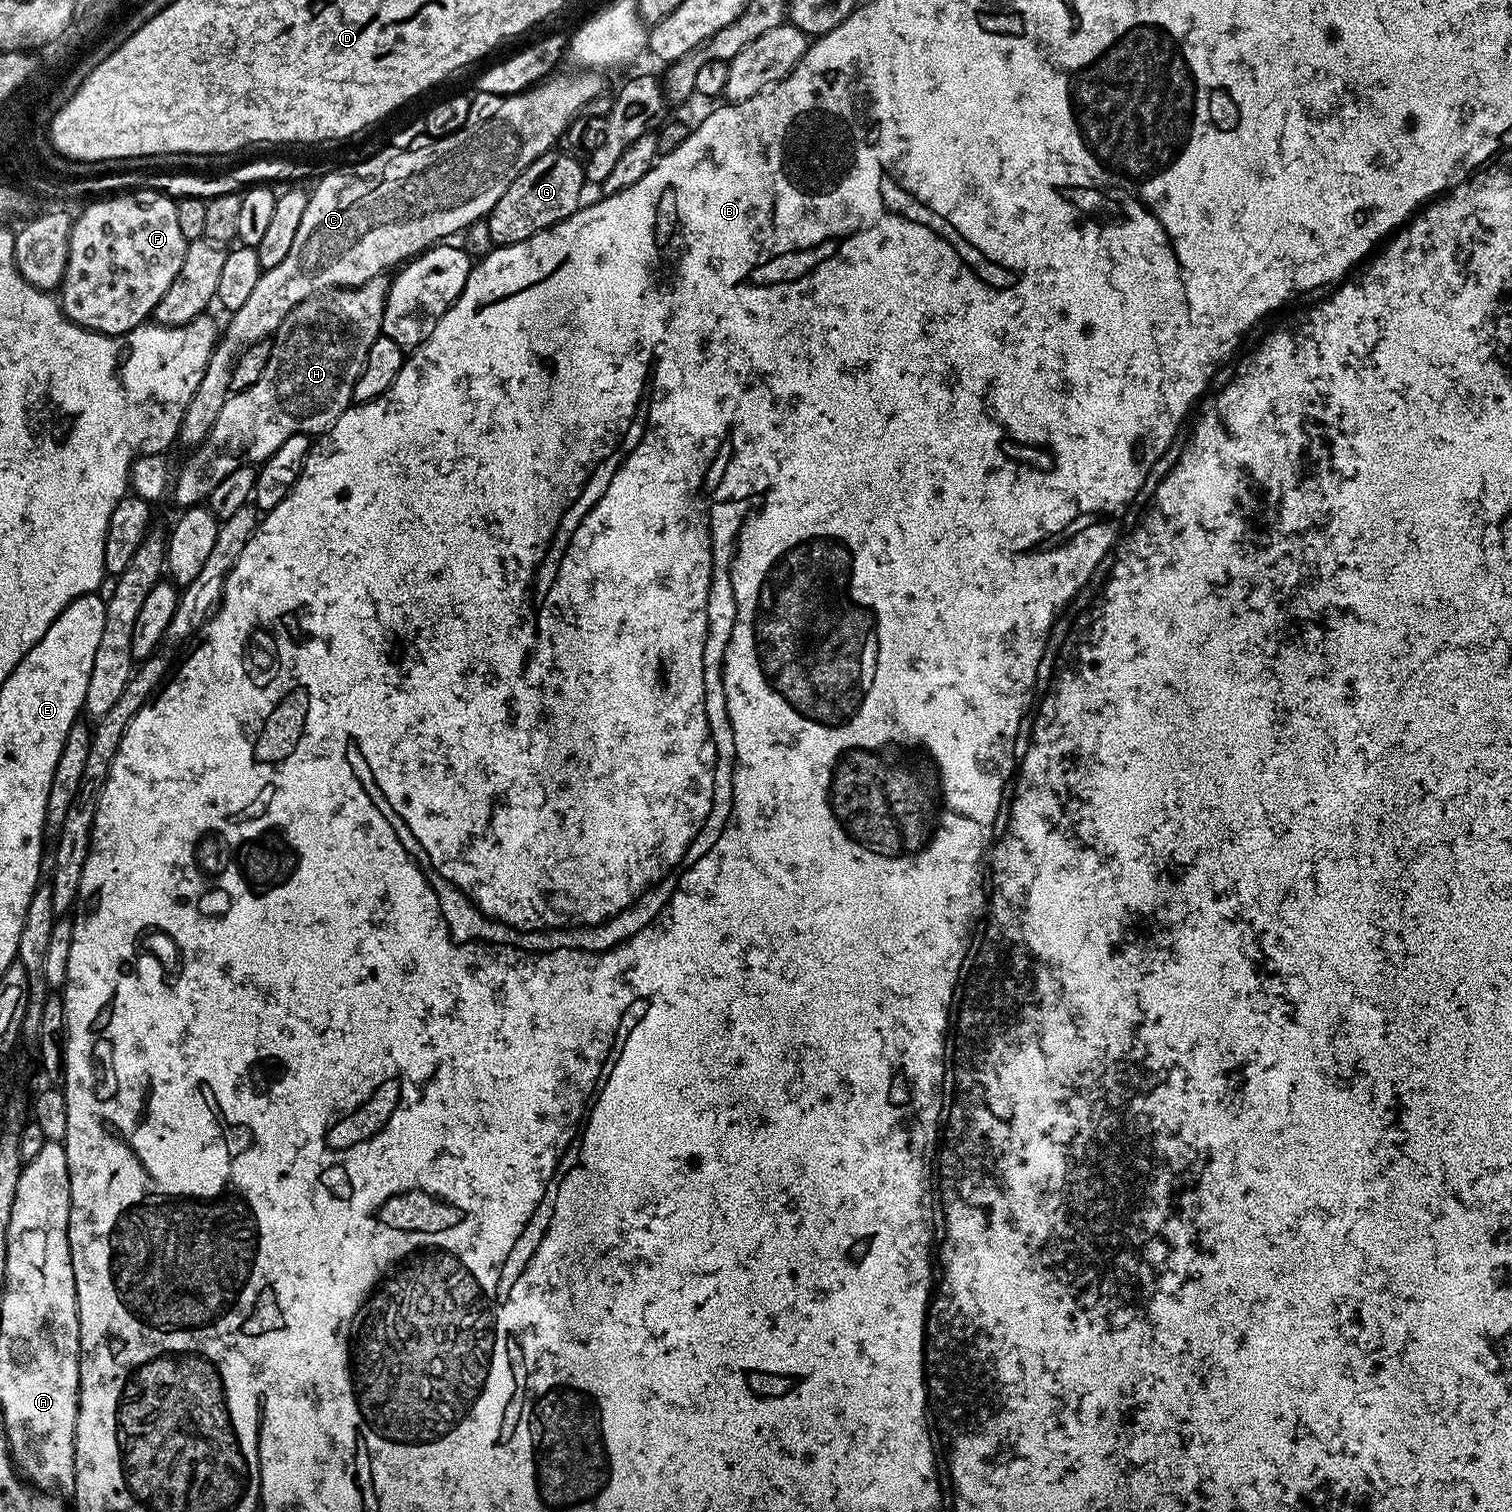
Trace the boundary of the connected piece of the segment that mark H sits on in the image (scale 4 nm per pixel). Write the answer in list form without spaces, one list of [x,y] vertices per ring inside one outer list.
[[[319,292],[317,296],[306,298],[294,306],[294,310],[286,314],[282,326],[278,326],[271,337],[272,351],[270,358],[266,358],[266,370],[262,370],[262,378],[258,378],[254,386],[246,386],[246,390],[229,395],[208,439],[195,445],[193,452],[196,453],[186,457],[184,465],[177,470],[172,496],[180,503],[179,507],[185,509],[203,505],[214,486],[218,486],[226,474],[245,466],[259,465],[270,458],[270,454],[274,454],[274,450],[278,450],[286,438],[294,438],[294,434],[319,434],[338,422],[341,414],[354,403],[354,382],[358,382],[358,374],[362,374],[362,366],[366,366],[366,354],[370,350],[368,342],[375,342],[380,335],[381,332],[346,332],[346,320],[342,320],[342,304],[338,304],[338,300],[326,300],[326,292]]]

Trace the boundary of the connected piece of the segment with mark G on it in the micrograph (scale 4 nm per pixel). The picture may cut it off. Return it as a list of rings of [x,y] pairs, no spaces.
[[[553,150],[539,156],[533,164],[526,166],[526,170],[522,174],[518,174],[518,178],[514,178],[514,182],[506,190],[506,194],[502,194],[498,205],[498,213],[500,212],[498,240],[500,244],[522,242],[534,235],[535,232],[540,232],[543,228],[549,228],[551,224],[565,220],[567,216],[574,214],[577,208],[581,207],[580,195],[583,194],[584,188],[586,189],[583,163],[579,159],[576,161],[570,153],[560,151]]]

